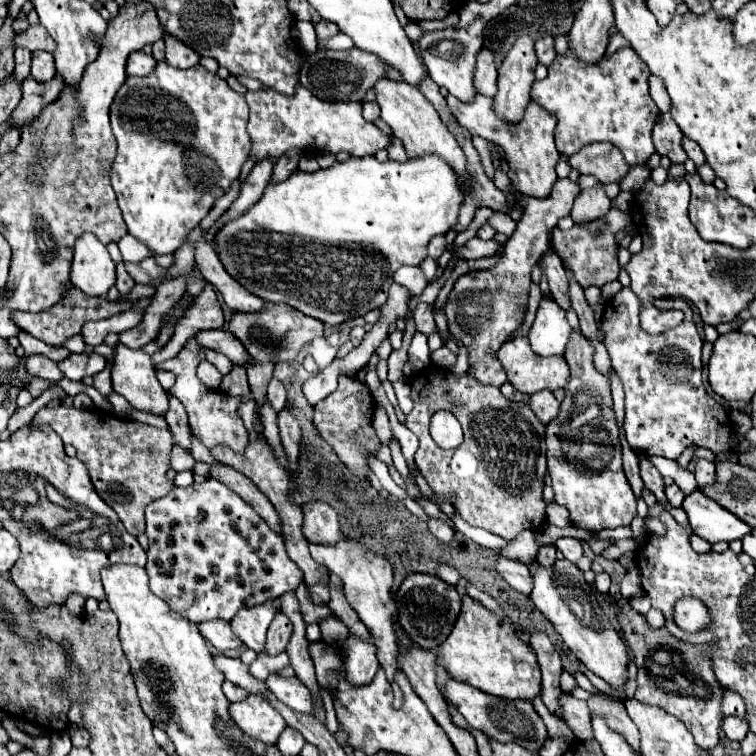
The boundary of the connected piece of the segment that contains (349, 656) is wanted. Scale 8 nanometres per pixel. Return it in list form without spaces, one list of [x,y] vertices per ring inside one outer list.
[[[349,636],[343,644],[343,664],[345,664],[345,676],[351,684],[369,684],[379,670],[377,660],[377,648],[373,644],[367,644],[363,640],[357,640],[357,636]]]

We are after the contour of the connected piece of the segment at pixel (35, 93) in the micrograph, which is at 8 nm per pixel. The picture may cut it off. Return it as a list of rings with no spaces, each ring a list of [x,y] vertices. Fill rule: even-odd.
[[[33,76],[23,80],[23,98],[13,112],[13,126],[21,128],[27,120],[33,120],[49,102],[57,100],[63,90],[63,78],[55,76],[49,82],[35,82]]]

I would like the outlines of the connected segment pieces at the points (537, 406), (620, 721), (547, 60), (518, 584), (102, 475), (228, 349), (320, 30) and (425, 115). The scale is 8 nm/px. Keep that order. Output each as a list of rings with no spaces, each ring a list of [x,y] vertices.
[[[543,390],[543,392],[533,394],[529,406],[539,416],[539,420],[543,420],[543,424],[549,424],[559,414],[559,402],[551,390]]]
[[[595,694],[587,704],[589,704],[591,712],[603,716],[605,722],[607,722],[607,726],[609,726],[611,730],[619,732],[635,752],[641,750],[641,746],[639,746],[639,744],[641,744],[641,734],[639,734],[639,730],[635,728],[633,720],[627,716],[627,712],[625,712],[621,700],[609,702],[609,700],[601,698],[599,694]]]
[[[545,36],[545,38],[537,40],[535,42],[535,52],[537,52],[539,64],[549,66],[555,60],[555,40],[553,40],[553,36]]]
[[[501,556],[495,562],[495,568],[509,582],[509,586],[515,588],[517,592],[523,592],[523,594],[531,592],[531,576],[529,576],[529,566],[527,564]]]
[[[43,406],[31,424],[35,428],[49,426],[61,436],[63,444],[71,444],[77,450],[77,458],[87,466],[95,490],[117,512],[127,532],[133,536],[145,530],[145,506],[173,488],[173,482],[167,480],[169,454],[173,446],[171,432],[167,430],[135,420],[121,420],[105,410],[77,410],[67,406]]]
[[[199,330],[195,336],[197,344],[201,348],[209,348],[215,352],[225,354],[233,364],[249,364],[249,356],[247,350],[243,348],[243,344],[231,336],[227,330]]]
[[[321,20],[319,24],[315,24],[315,32],[317,32],[317,38],[321,40],[321,38],[329,38],[329,36],[337,34],[337,32],[339,32],[339,28],[337,28],[335,24],[327,22],[327,20]]]
[[[379,78],[373,86],[373,92],[375,92],[375,102],[381,108],[381,120],[391,128],[393,136],[403,142],[409,158],[423,156],[423,154],[439,154],[451,166],[455,166],[455,170],[459,172],[459,178],[463,178],[463,180],[467,178],[463,150],[459,148],[459,144],[451,136],[451,132],[447,132],[447,128],[439,120],[435,108],[431,108],[431,104],[427,104],[427,98],[417,88],[411,88],[407,82]]]

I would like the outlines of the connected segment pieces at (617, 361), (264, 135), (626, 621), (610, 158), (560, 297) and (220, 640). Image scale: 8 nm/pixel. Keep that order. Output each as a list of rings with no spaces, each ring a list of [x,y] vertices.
[[[623,288],[617,296],[613,296],[605,304],[605,312],[601,318],[601,328],[603,328],[603,344],[609,350],[613,370],[617,372],[623,390],[625,390],[625,436],[629,446],[637,454],[647,454],[647,456],[665,456],[665,458],[679,458],[679,454],[689,446],[705,446],[715,450],[717,454],[727,452],[732,448],[732,437],[734,429],[731,428],[730,416],[726,410],[703,388],[703,372],[701,372],[701,348],[703,340],[697,332],[697,326],[693,322],[693,312],[685,312],[685,320],[671,328],[665,330],[663,334],[647,334],[639,326],[639,312],[641,312],[641,302],[635,296],[631,288]]]
[[[303,84],[295,86],[293,96],[283,96],[271,88],[261,88],[247,90],[245,98],[251,110],[247,130],[251,136],[251,156],[255,162],[265,158],[277,162],[277,158],[289,150],[331,154],[349,152],[351,156],[363,158],[389,146],[389,136],[363,118],[361,102],[325,102],[313,96]]]
[[[619,598],[617,606],[619,606],[619,610],[617,610],[617,622],[621,626],[621,636],[623,636],[625,644],[627,644],[627,650],[631,654],[633,662],[639,668],[635,698],[643,700],[645,704],[655,704],[655,706],[661,706],[663,710],[671,712],[673,716],[677,716],[691,730],[691,734],[695,736],[695,742],[701,748],[705,748],[705,750],[713,748],[719,742],[719,732],[721,732],[723,720],[725,720],[725,714],[721,710],[721,700],[723,700],[723,692],[725,690],[721,688],[721,684],[717,682],[717,678],[713,674],[711,656],[705,654],[703,646],[687,644],[687,642],[671,636],[671,632],[667,628],[659,628],[659,630],[651,628],[649,622],[647,622],[647,618],[631,608],[629,598]]]
[[[595,142],[591,146],[583,146],[577,154],[569,158],[569,164],[581,174],[595,176],[603,184],[619,182],[629,172],[623,154],[609,142]]]
[[[547,250],[541,266],[545,268],[547,280],[549,280],[549,288],[553,294],[553,300],[563,308],[569,310],[571,308],[571,300],[569,300],[569,280],[567,280],[567,272],[563,268],[563,262],[559,260],[559,256],[555,256],[555,252]]]
[[[213,620],[213,622],[201,622],[199,632],[203,634],[205,640],[209,640],[217,650],[229,650],[229,648],[239,648],[241,640],[233,634],[231,624],[225,620]]]

